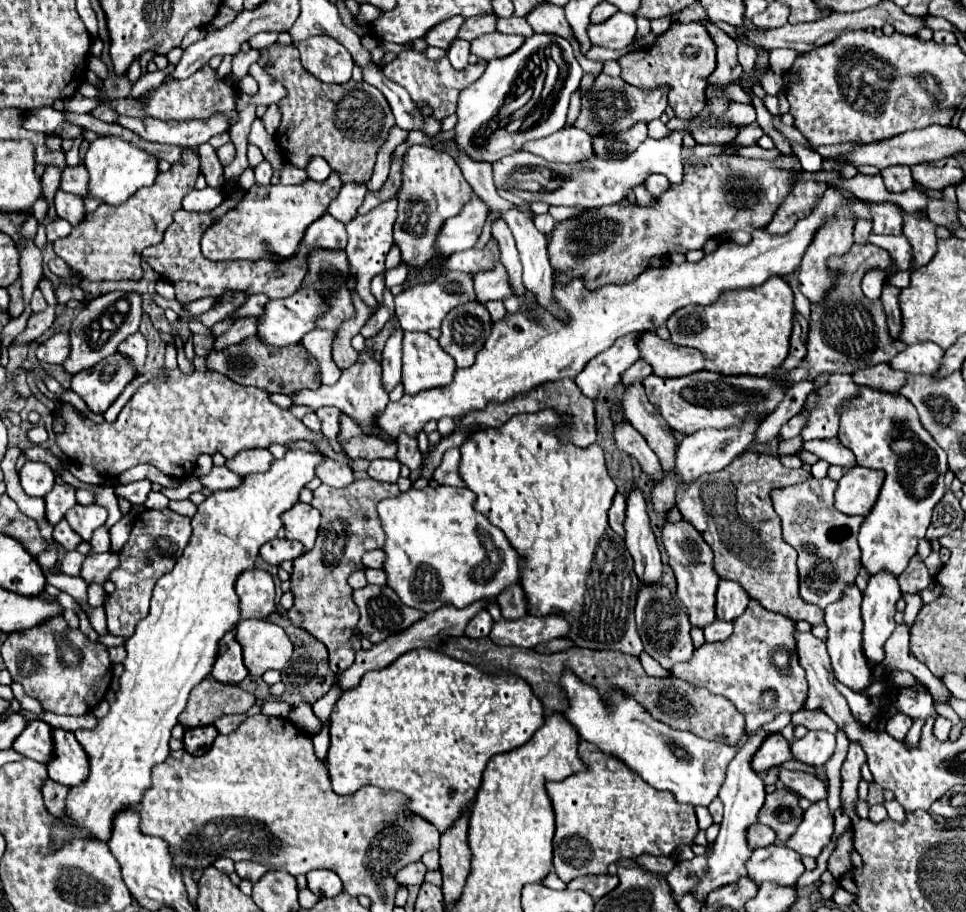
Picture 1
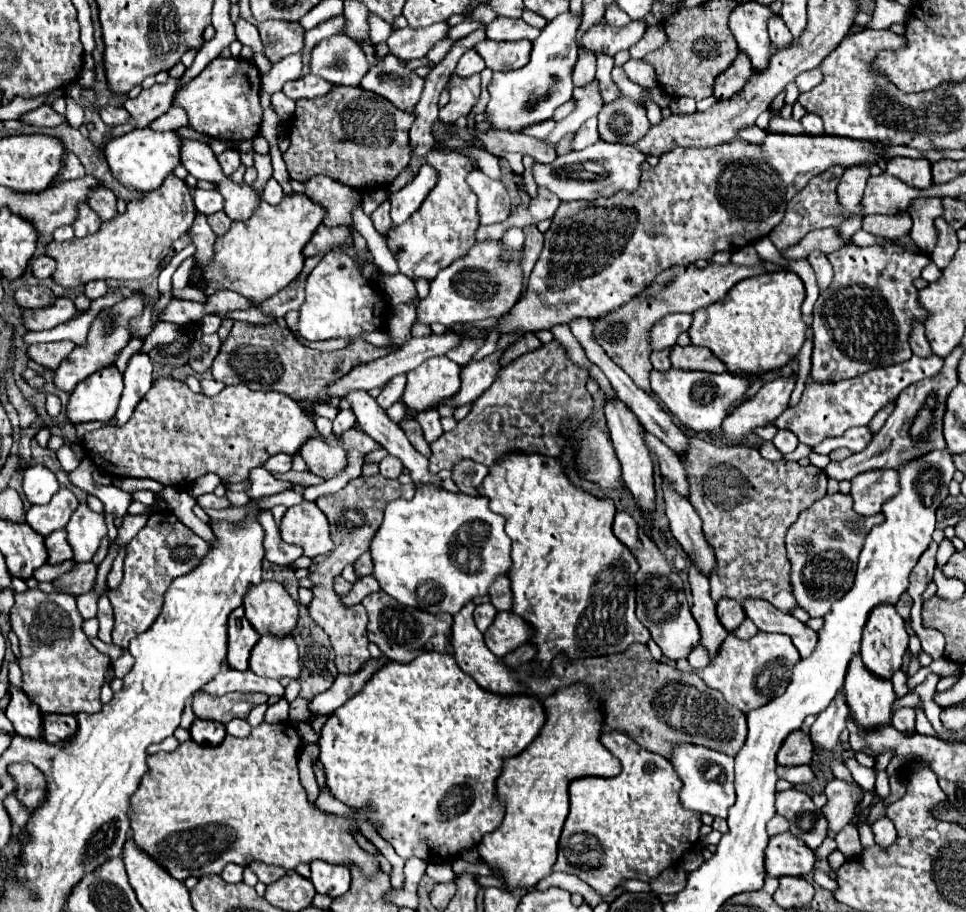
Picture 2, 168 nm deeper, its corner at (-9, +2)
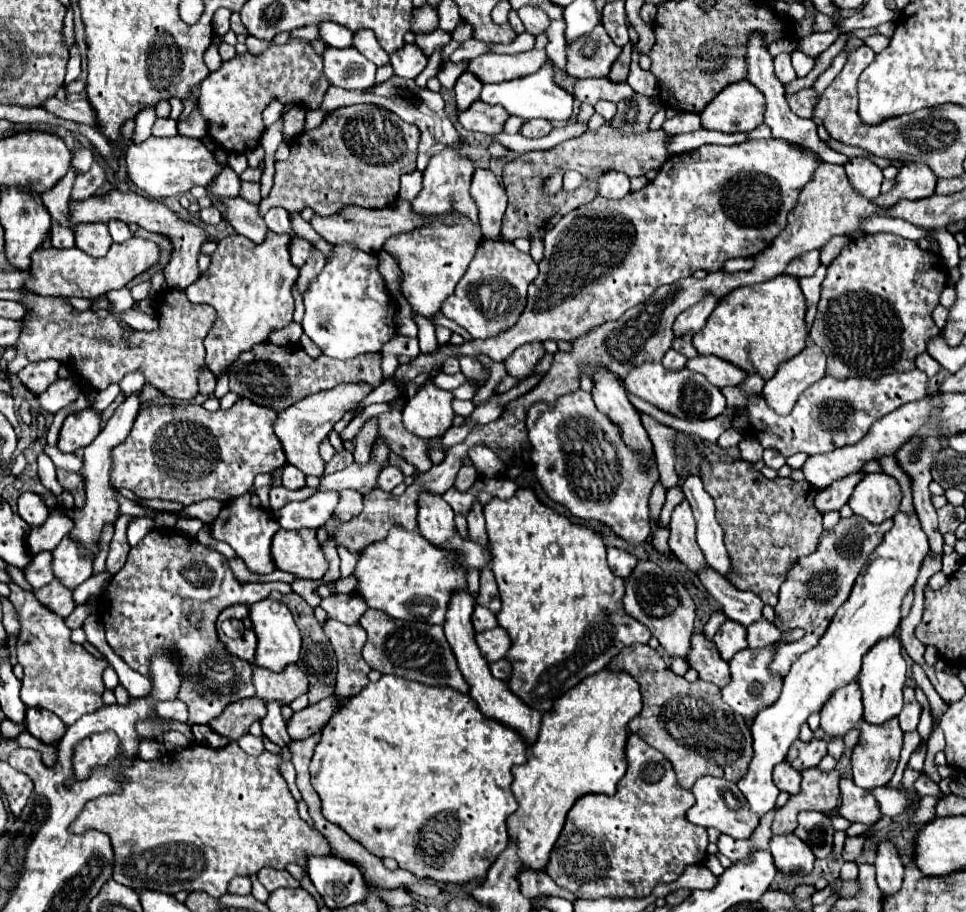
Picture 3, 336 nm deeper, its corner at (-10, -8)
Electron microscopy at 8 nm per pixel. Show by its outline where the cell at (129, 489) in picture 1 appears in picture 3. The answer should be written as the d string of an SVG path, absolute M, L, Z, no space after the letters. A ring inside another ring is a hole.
M58 468L56 470L56 476L58 476L58 482L62 484L62 488L64 490L68 490L68 492L72 492L72 490L84 490L84 484L82 484L82 476L80 474L76 474L76 472L66 472L66 470L62 470L62 468Z

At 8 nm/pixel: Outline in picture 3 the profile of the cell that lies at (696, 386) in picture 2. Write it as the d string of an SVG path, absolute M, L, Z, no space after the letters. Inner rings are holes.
M644 362L640 366L634 366L628 376L624 378L624 386L628 392L644 398L646 402L658 406L660 410L676 416L676 418L684 418L684 420L710 420L718 414L724 412L726 408L726 398L722 396L722 392L712 386L706 376L702 374L694 374L686 368L682 370L664 370L662 372L662 364L660 362Z

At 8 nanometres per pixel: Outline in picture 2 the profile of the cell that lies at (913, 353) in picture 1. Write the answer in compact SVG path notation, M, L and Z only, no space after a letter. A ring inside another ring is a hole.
M931 354L927 358L911 356L907 362L899 362L893 366L885 368L875 368L865 374L859 374L849 380L839 380L839 382L813 382L811 378L807 380L805 392L801 396L801 402L793 408L787 408L779 418L777 426L779 428L789 428L797 434L799 442L817 446L825 438L833 436L843 436L845 430L851 426L865 426L871 422L871 418L891 400L899 396L903 388L907 388L913 382L919 382L927 376L935 376L943 366L943 358L937 354Z

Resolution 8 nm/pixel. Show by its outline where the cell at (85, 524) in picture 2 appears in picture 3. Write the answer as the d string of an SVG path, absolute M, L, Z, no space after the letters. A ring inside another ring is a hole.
M66 536L52 552L52 574L62 586L74 590L92 576L92 562L94 558L82 558L78 546Z

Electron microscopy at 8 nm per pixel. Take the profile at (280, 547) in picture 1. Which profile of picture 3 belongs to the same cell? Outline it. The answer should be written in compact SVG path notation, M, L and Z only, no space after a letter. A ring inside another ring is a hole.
M246 492L244 496L238 496L222 506L220 514L210 524L210 534L212 534L212 538L230 544L232 550L238 554L238 558L244 560L244 564L250 572L270 574L270 572L274 572L274 564L272 564L272 556L270 556L270 542L272 542L272 536L278 532L278 528L280 528L280 524L276 522L274 514L266 508L252 506L250 494Z

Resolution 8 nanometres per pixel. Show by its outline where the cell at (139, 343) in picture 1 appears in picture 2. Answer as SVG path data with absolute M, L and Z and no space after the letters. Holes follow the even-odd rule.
M135 352L127 364L125 374L123 374L125 376L125 390L123 390L123 396L121 396L117 414L115 414L115 426L121 426L131 418L137 402L151 388L151 384L153 384L151 372L153 372L153 366L151 366L149 354Z

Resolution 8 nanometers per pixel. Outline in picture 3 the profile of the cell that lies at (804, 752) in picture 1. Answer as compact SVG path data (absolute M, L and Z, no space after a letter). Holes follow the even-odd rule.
M852 680L850 684L838 688L822 706L820 714L820 728L826 734L838 736L852 730L862 718L862 692L858 680Z

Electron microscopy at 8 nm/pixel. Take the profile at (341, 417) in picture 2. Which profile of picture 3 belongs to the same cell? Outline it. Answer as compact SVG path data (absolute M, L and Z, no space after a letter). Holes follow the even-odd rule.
M344 450L344 452L336 452L336 456L328 462L328 466L326 466L326 470L324 470L322 476L332 474L332 472L336 472L336 470L342 470L342 468L346 468L346 464L352 464L352 462L354 462L354 460L352 460L352 456L350 456L348 450Z

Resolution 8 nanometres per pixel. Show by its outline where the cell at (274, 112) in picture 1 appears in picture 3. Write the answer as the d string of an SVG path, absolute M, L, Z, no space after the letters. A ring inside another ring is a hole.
M292 106L284 116L284 126L282 134L288 138L296 138L304 132L304 120L306 120L306 108L302 106Z

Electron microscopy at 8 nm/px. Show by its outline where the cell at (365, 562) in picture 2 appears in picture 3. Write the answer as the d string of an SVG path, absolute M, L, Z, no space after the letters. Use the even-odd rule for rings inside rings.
M348 576L348 578L340 578L334 582L334 592L336 594L344 594L344 592L354 592L356 590L356 578Z

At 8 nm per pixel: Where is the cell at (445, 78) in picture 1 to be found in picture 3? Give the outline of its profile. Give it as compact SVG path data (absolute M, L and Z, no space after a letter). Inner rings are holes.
M476 100L466 112L458 114L458 122L466 130L496 136L496 134L502 132L508 116L510 114L502 106L490 106L490 104L484 104L484 102Z

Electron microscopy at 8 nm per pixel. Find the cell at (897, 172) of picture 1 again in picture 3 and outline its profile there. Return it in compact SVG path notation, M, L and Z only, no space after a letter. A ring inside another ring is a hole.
M908 162L900 168L894 188L886 197L877 197L872 201L882 208L890 208L898 200L922 200L934 194L936 174L924 162Z

